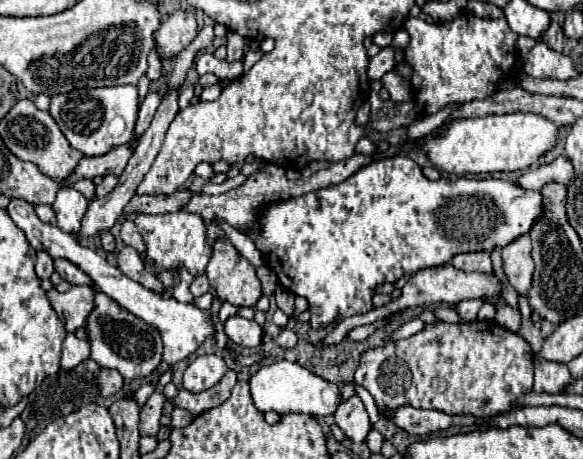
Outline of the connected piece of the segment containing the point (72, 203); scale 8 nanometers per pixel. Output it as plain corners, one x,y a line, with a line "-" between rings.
62,187
54,201
54,211
58,217
58,227
66,233
76,233
80,221
88,209
88,199
72,187

